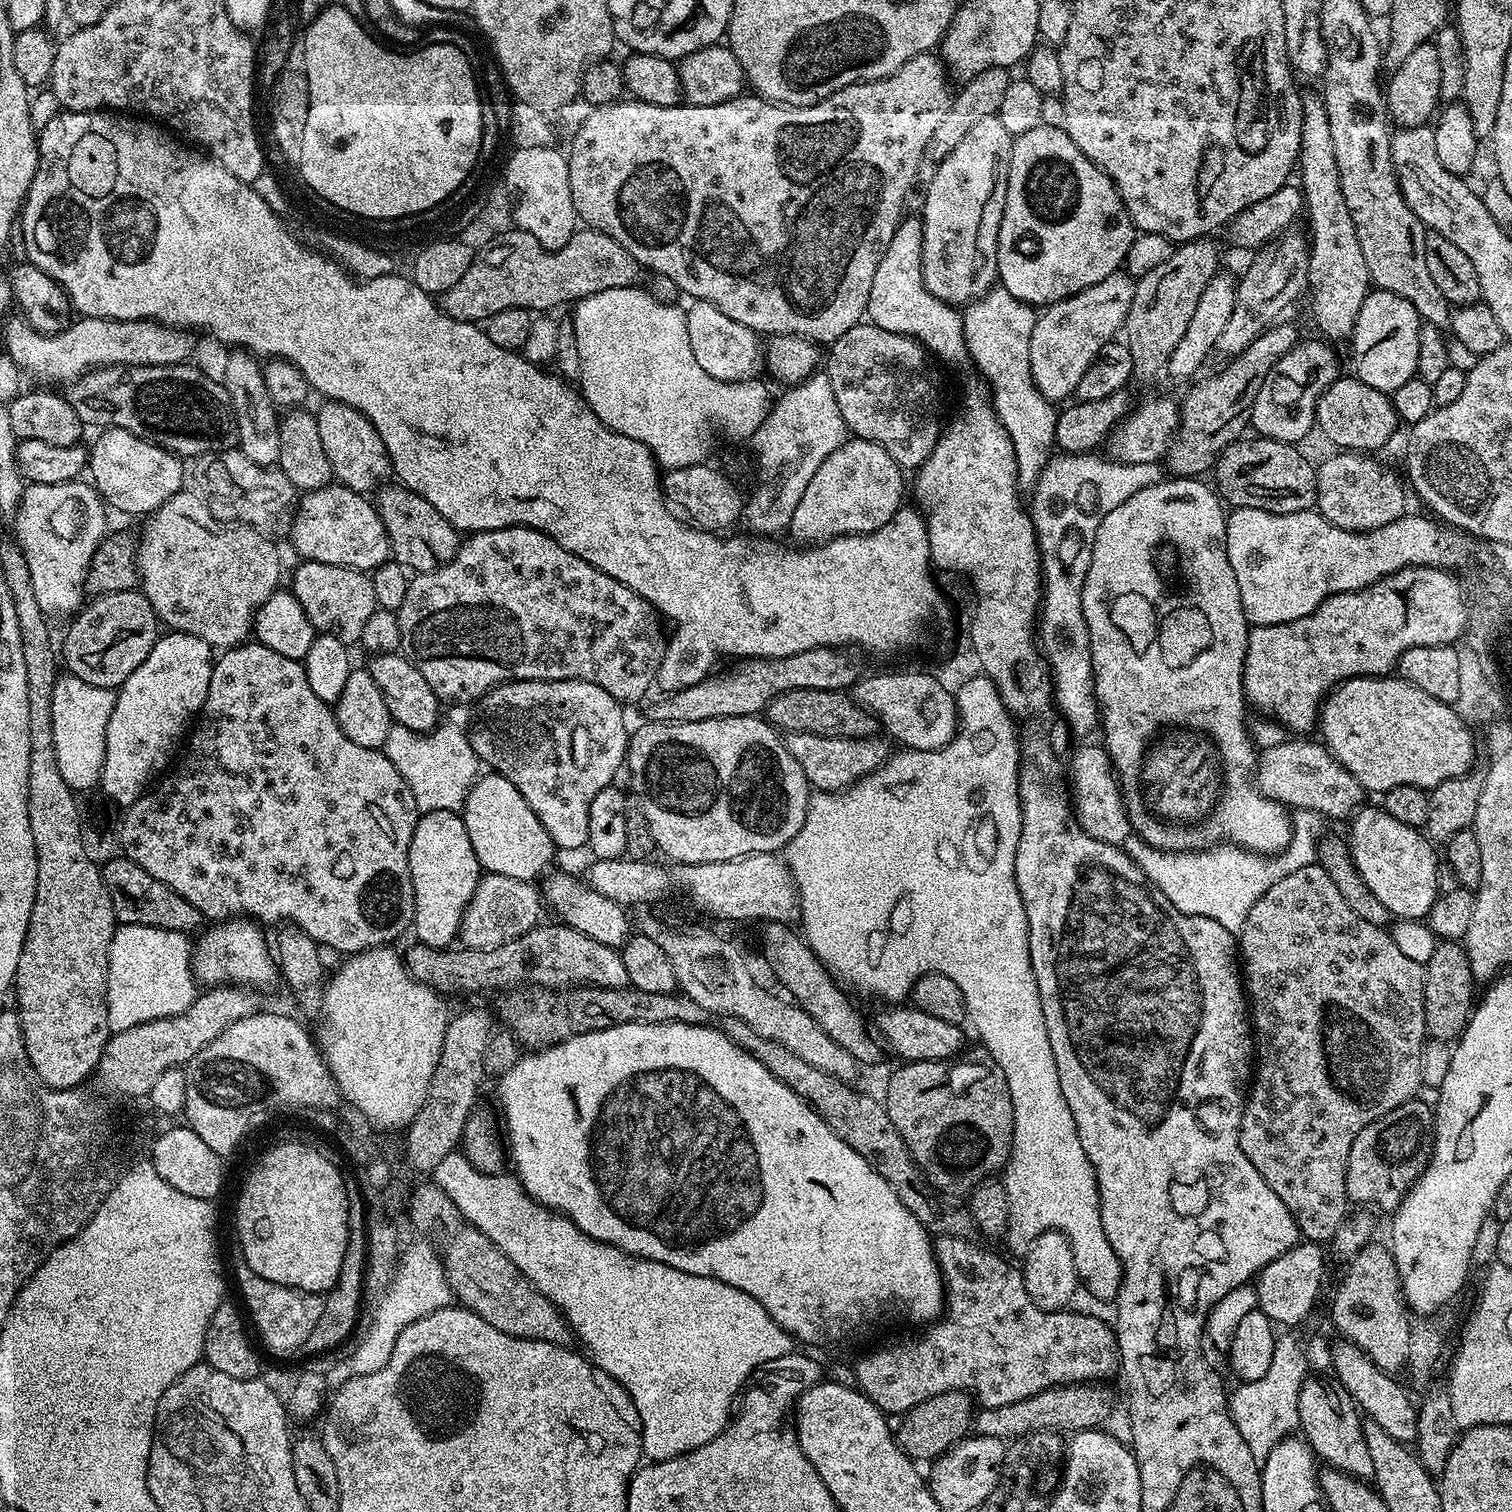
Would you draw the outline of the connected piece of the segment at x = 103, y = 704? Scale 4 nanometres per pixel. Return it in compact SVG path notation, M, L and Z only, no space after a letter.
M64 674L57 679L52 699L54 754L58 754L58 771L66 786L83 794L95 789L100 782L106 758L106 726L116 705L116 692L102 686L90 686L82 678Z

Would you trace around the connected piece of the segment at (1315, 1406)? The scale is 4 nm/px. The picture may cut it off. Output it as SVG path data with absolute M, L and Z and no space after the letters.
M1305 1380L1298 1394L1299 1431L1325 1465L1354 1476L1357 1480L1371 1481L1374 1462L1370 1459L1370 1449L1366 1446L1362 1413L1348 1391L1339 1382L1329 1380Z

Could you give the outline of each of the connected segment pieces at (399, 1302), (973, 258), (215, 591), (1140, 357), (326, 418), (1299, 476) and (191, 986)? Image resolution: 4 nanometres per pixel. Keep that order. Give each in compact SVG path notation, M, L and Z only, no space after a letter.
M416 1248L392 1274L388 1287L384 1289L376 1304L376 1313L372 1316L372 1325L364 1332L364 1337L356 1344L356 1349L349 1356L344 1356L332 1369L326 1372L326 1383L329 1389L341 1388L350 1378L362 1378L366 1374L374 1374L374 1370L382 1370L386 1362L390 1362L390 1354L394 1354L394 1346L398 1342L398 1334L410 1326L410 1322L418 1322L426 1314L434 1314L434 1310L449 1307L454 1297L448 1279L444 1276L444 1266L439 1255L428 1257L422 1249Z
M999 115L982 118L966 133L966 138L962 138L962 142L958 142L958 146L954 146L954 150L950 150L950 154L946 154L946 162L942 162L942 166L938 166L938 170L927 181L928 193L924 196L924 212L922 211L922 278L926 282L926 290L930 290L930 294L934 294L934 298L938 298L942 302L953 306L967 306L986 295L997 283L998 228L1002 222L1002 214L1006 210L1006 182L1010 174L1013 139L1010 130L1006 130L1006 126L1002 126Z
M181 490L162 502L162 506L143 521L144 533L136 548L139 587L161 625L169 624L169 629L194 635L213 649L227 650L249 639L256 611L281 587L280 552L265 533L247 524L222 524L198 497L188 491Z
M1201 238L1173 247L1170 258L1166 258L1162 266L1135 281L1134 300L1122 332L1124 336L1128 335L1126 343L1137 381L1152 380L1167 369L1174 346L1178 346L1186 326L1190 326L1190 317L1198 306L1198 298L1202 298L1202 290L1206 290L1210 278L1214 278L1221 267L1220 252L1212 242L1211 239Z
M325 399L323 403L320 409L315 409L314 415L318 422L318 435L322 438L322 450L326 450L326 458L330 458L333 477L355 492L375 493L392 472L392 460L378 430L374 430L370 418L354 406L341 400Z
M1241 438L1226 446L1216 457L1215 487L1219 495L1232 508L1257 508L1274 514L1294 514L1315 509L1317 465L1311 464L1295 444L1263 438L1248 439Z
M133 924L117 927L108 955L108 1027L112 1032L130 1030L130 1026L158 1018L177 1016L192 1005L198 995L198 981L192 970L193 949L188 940L183 932Z

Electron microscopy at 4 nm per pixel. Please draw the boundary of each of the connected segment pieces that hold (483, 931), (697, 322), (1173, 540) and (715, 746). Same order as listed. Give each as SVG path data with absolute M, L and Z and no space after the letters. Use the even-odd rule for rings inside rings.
M489 872L481 875L472 901L460 923L458 940L465 948L483 950L497 948L541 923L542 892L535 883L518 878L506 878L506 874Z
M705 300L695 301L687 309L690 350L698 358L698 366L719 380L750 380L762 372L762 340L757 333L751 332L742 322L726 318L718 306ZM761 340L761 344L760 344Z
M1165 478L1160 483L1146 486L1138 490L1138 494L1126 498L1126 502L1122 502L1122 506L1117 506L1115 510L1110 510L1110 514L1102 518L1102 526L1098 526L1098 534L1094 538L1094 550L1090 558L1090 570L1086 574L1086 582L1082 590L1082 614L1090 634L1092 665L1096 675L1096 702L1102 709L1102 733L1104 732L1102 744L1107 748L1108 754L1114 754L1113 768L1122 770L1122 774L1126 768L1130 774L1144 774L1145 759L1149 751L1164 752L1164 748L1161 748L1158 742L1153 743L1152 740L1152 736L1158 735L1163 728L1182 726L1193 728L1196 732L1205 732L1215 748L1220 748L1220 768L1232 768L1232 772L1224 772L1224 784L1232 780L1232 796L1236 796L1236 800L1232 800L1232 796L1220 796L1220 812L1216 812L1220 820L1196 820L1196 824L1184 824L1184 828L1172 828L1172 832L1168 832L1166 842L1173 851L1178 852L1198 852L1231 842L1238 848L1247 848L1249 852L1279 854L1292 841L1294 820L1291 815L1288 817L1289 809L1285 805L1262 795L1254 783L1258 748L1252 745L1252 740L1248 737L1248 724L1244 721L1244 708L1246 709L1244 655L1248 645L1250 625L1242 610L1242 602L1238 594L1238 578L1234 578L1234 570L1230 570L1230 558L1224 549L1226 508L1221 497L1211 487L1208 489L1204 482L1200 478Z
M759 715L731 716L730 718L710 718L702 722L678 722L677 724L661 724L659 722L644 722L640 729L631 733L628 741L626 757L626 772L632 775L632 788L640 799L639 811L644 813L646 822L650 822L650 834L654 834L657 849L665 852L669 861L678 864L701 864L702 862L722 862L726 858L738 858L742 854L755 852L775 852L787 848L788 843L802 830L802 822L806 822L810 785L802 766L790 754L777 729Z

